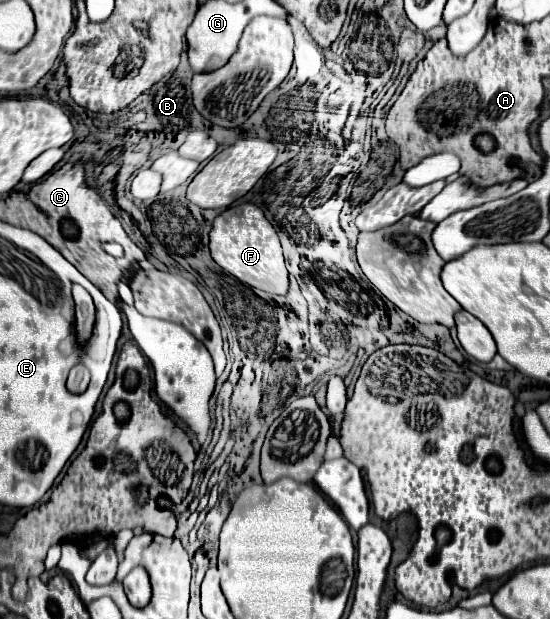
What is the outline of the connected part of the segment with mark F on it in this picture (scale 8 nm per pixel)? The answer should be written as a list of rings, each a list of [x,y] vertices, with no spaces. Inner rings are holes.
[[[251,202],[229,206],[223,210],[209,232],[209,250],[213,260],[239,282],[251,288],[259,288],[269,294],[287,294],[289,272],[285,266],[281,242],[273,224],[265,218],[265,212]]]

